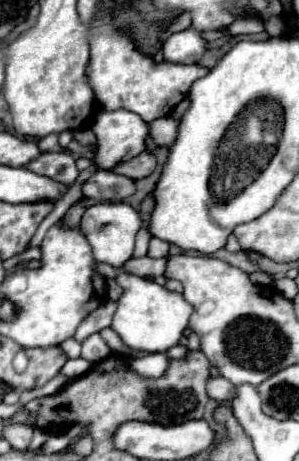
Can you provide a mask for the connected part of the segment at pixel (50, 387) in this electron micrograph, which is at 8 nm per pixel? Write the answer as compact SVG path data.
M58 374L56 377L54 377L52 380L50 380L42 388L25 391L23 393L23 396L20 398L20 403L26 404L34 398L51 395L51 394L59 391L63 387L65 387L70 382L71 382L71 379L68 379L67 377L65 377L61 374Z

